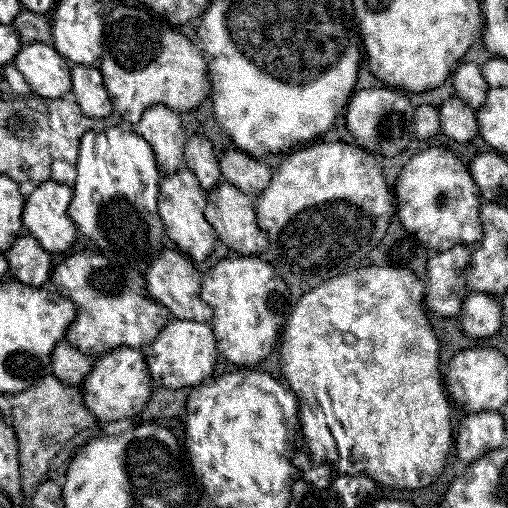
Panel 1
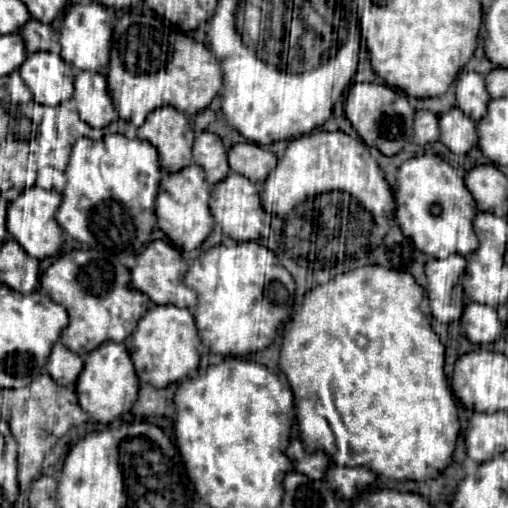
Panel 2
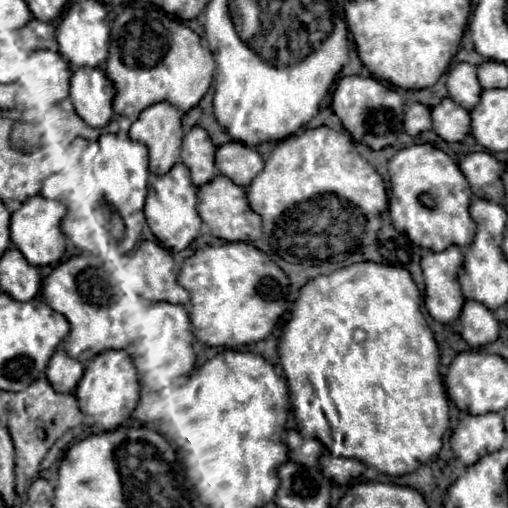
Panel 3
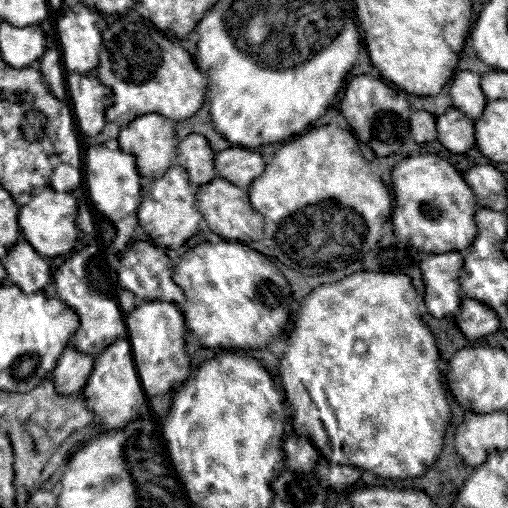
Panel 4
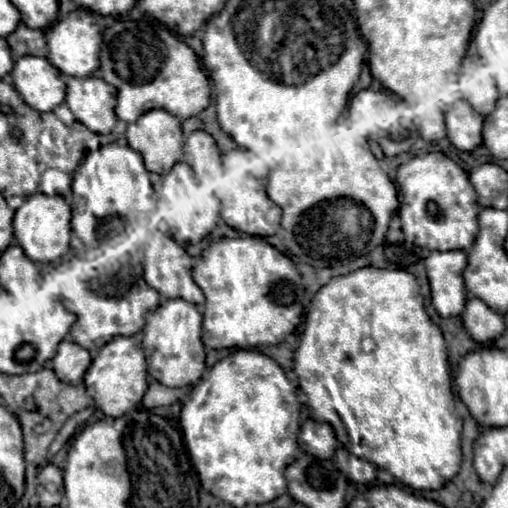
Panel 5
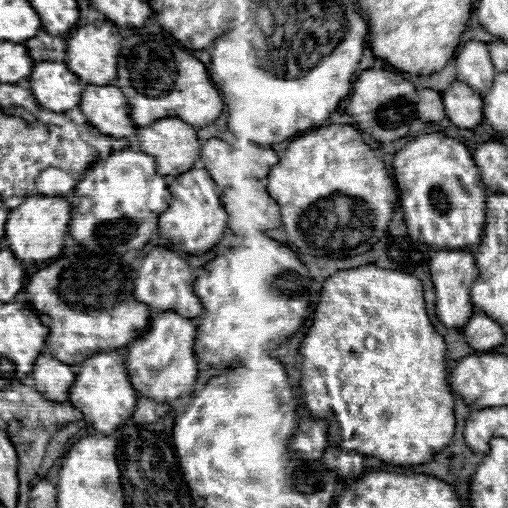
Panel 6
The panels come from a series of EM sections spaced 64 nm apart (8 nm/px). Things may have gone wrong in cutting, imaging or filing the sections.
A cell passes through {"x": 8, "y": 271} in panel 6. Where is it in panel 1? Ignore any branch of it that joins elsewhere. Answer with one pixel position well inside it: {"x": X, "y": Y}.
{"x": 27, "y": 263}

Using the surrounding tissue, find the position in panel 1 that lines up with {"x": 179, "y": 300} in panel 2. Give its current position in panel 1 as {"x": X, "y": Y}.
{"x": 198, "y": 314}

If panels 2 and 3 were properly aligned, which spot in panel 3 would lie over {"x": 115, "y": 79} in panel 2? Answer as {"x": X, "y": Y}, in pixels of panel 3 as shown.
{"x": 112, "y": 75}

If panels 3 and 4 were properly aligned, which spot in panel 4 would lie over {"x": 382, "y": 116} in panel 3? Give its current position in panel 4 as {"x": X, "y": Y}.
{"x": 388, "y": 121}

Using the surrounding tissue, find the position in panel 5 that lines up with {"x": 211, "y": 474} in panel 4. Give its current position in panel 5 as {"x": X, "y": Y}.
{"x": 223, "y": 463}

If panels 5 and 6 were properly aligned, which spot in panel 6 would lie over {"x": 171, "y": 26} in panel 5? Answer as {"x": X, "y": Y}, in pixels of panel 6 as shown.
{"x": 182, "y": 41}

